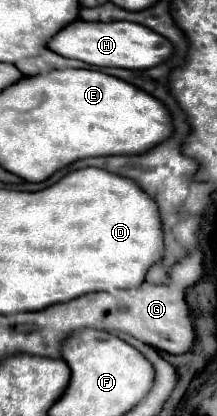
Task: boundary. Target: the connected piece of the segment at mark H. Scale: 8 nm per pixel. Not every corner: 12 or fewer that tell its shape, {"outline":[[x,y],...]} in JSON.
{"outline":[[76,19],[48,41],[94,67],[150,69],[166,37],[132,21]]}

